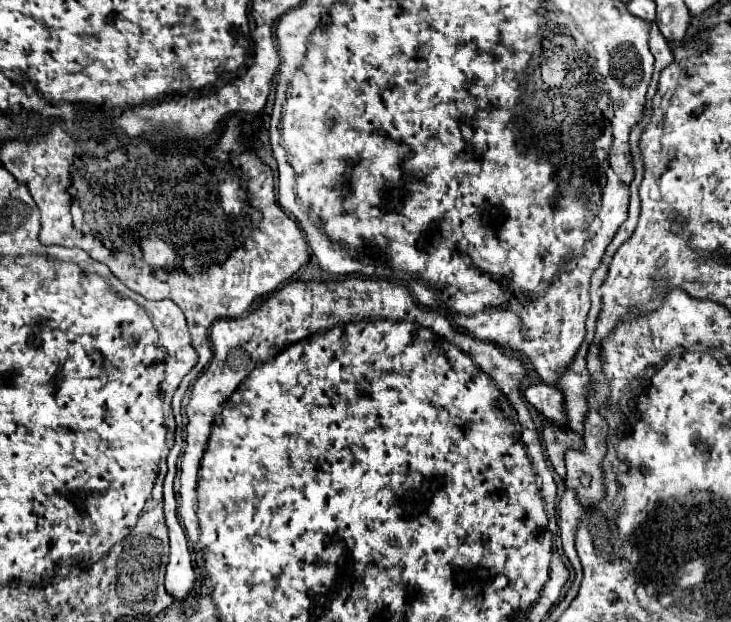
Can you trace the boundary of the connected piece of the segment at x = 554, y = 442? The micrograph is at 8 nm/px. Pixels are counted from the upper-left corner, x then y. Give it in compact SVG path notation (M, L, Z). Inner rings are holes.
M543 422L541 434L543 434L543 442L545 442L545 448L547 448L547 454L555 472L561 478L565 478L565 452L583 446L583 440L571 428L557 428L547 422Z

